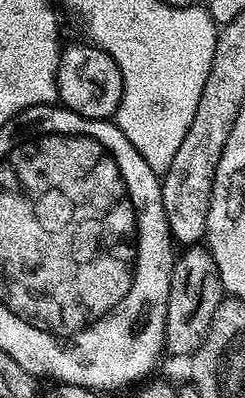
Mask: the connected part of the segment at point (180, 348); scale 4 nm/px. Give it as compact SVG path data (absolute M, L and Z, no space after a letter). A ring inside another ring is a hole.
M196 243L184 248L182 252L176 256L171 272L163 344L168 354L171 352L175 357L187 359L199 349L200 343L205 339L209 323L213 319L213 311L217 311L225 294L217 263L210 249Z

